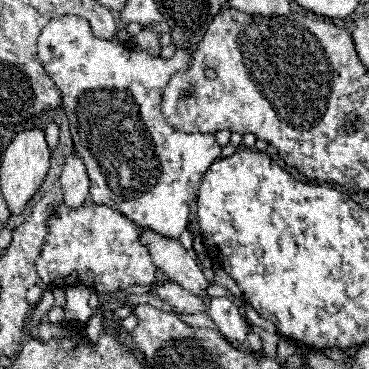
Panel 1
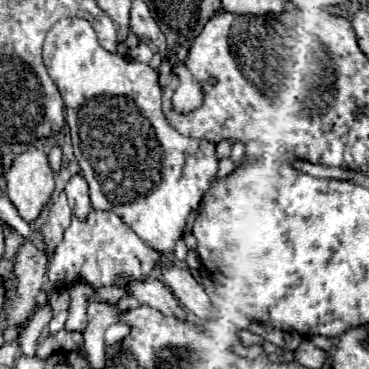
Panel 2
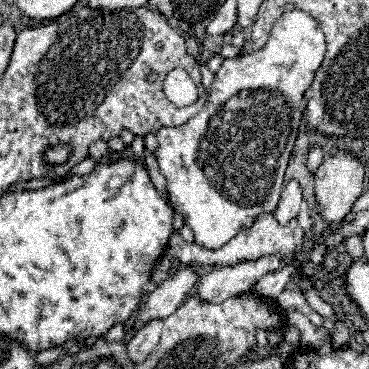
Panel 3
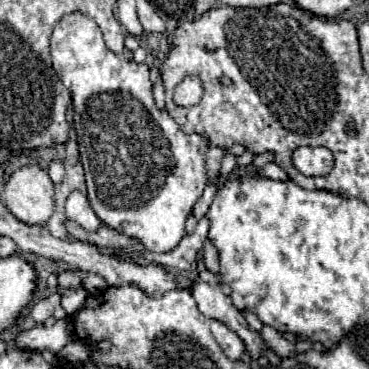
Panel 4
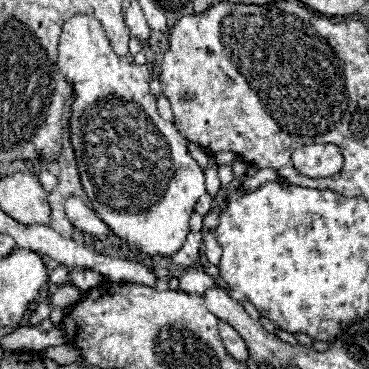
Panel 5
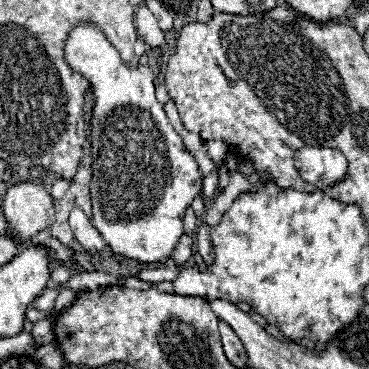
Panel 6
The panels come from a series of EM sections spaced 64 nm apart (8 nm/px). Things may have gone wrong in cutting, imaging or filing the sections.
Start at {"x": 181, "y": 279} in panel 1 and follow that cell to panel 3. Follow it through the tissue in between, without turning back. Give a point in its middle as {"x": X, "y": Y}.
{"x": 167, "y": 298}

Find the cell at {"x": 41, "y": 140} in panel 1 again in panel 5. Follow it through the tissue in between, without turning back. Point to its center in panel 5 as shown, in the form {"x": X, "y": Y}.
{"x": 20, "y": 197}

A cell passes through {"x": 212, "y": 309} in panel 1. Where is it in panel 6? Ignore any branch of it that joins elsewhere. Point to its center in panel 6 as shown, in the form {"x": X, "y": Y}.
{"x": 234, "y": 351}

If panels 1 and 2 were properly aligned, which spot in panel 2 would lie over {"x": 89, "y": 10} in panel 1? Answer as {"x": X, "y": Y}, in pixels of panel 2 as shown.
{"x": 91, "y": 17}

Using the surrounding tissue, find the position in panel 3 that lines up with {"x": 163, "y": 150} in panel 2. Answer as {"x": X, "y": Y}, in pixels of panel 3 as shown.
{"x": 201, "y": 141}

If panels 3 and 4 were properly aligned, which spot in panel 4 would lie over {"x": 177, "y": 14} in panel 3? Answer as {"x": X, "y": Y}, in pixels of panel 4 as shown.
{"x": 191, "y": 12}

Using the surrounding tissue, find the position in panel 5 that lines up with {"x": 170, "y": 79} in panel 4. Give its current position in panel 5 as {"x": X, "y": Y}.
{"x": 170, "y": 80}

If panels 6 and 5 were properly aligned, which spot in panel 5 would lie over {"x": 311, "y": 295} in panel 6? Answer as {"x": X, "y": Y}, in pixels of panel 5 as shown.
{"x": 314, "y": 292}

